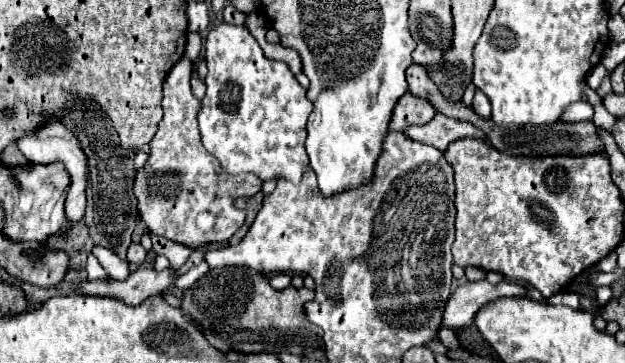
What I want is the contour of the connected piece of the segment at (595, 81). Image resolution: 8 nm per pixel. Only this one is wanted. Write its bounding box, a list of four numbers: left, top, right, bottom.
[586,64,608,90]

